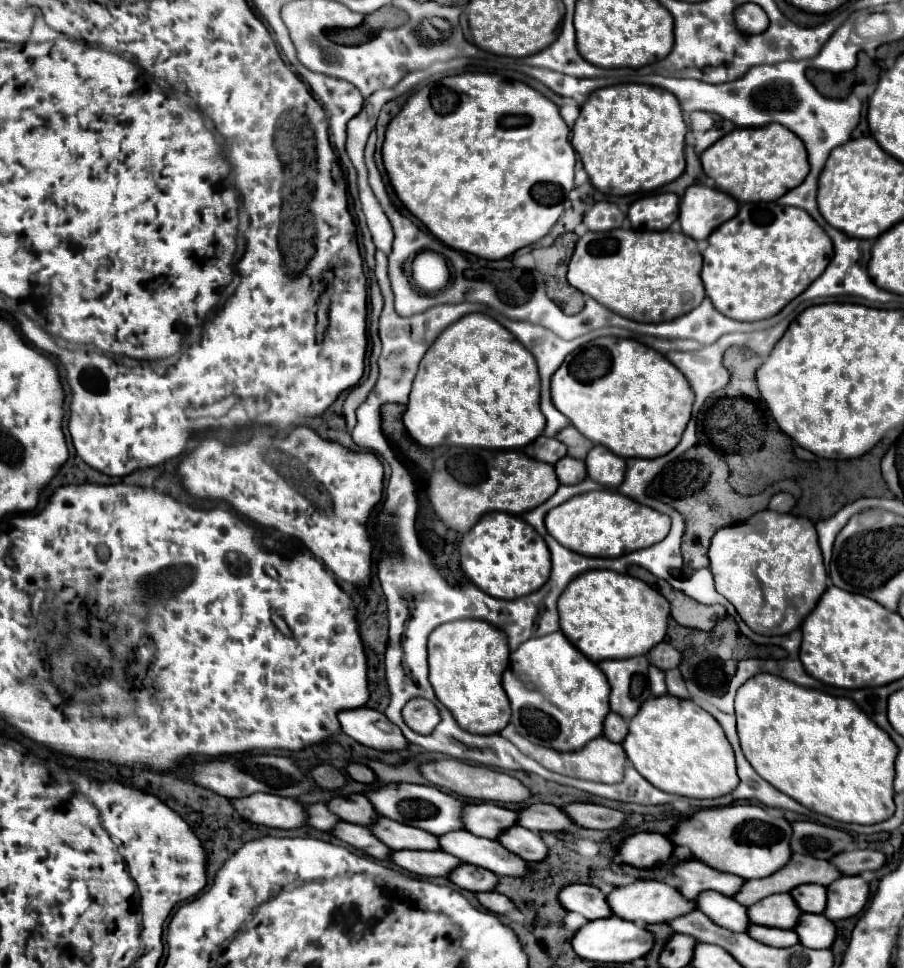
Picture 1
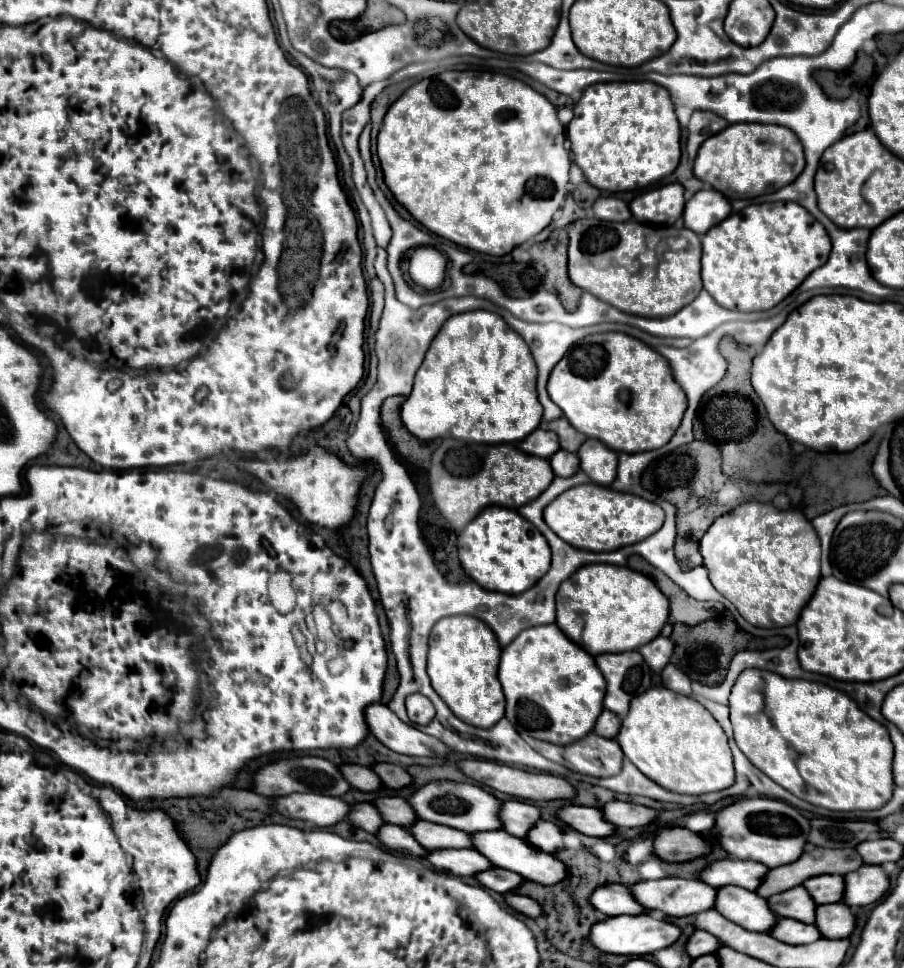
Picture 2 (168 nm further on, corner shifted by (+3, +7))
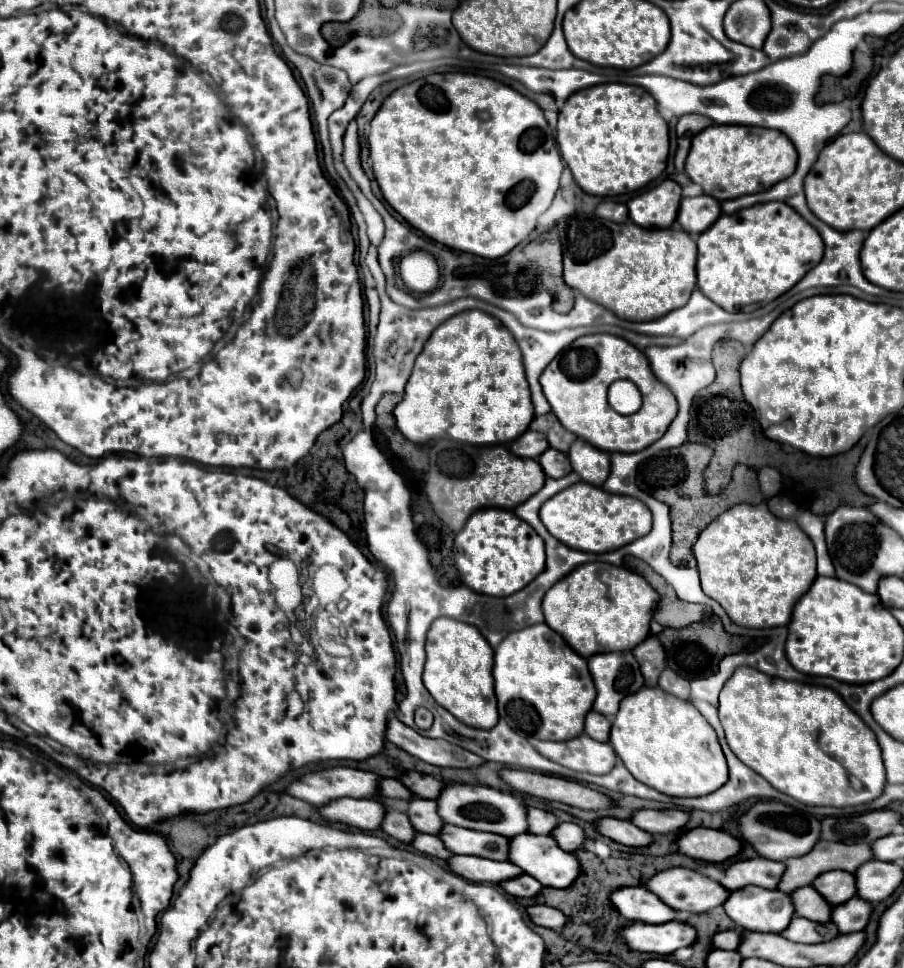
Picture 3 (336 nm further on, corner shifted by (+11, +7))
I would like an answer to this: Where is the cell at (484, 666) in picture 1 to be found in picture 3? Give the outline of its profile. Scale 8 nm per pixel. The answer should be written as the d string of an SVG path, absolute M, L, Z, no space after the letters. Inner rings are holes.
M438 618L432 622L426 638L424 686L442 708L472 728L490 730L498 722L492 666L494 650L480 630L452 618Z

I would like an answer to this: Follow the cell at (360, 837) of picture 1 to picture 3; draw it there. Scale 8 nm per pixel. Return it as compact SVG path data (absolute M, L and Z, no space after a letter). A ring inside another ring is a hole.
M422 832L414 834L410 846L420 854L426 854L426 856L432 856L432 858L438 858L438 860L446 860L446 858L452 856L452 852L448 852L444 848L440 838L432 836L432 834L422 834Z

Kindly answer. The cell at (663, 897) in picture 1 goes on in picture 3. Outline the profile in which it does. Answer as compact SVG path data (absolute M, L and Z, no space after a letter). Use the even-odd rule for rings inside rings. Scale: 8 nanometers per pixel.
M670 868L658 872L644 886L666 906L692 914L718 908L730 894L718 882L686 868Z

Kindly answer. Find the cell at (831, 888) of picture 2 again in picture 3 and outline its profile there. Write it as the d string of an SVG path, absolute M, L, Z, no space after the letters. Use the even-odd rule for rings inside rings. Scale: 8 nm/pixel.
M834 870L834 872L824 872L820 874L812 886L822 894L822 898L836 906L840 902L846 902L852 894L852 874L842 872L842 870Z

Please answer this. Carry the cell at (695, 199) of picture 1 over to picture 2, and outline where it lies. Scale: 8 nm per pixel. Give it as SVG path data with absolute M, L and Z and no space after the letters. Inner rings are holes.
M716 190L696 192L684 208L684 226L696 234L706 234L716 222L730 214L730 202Z

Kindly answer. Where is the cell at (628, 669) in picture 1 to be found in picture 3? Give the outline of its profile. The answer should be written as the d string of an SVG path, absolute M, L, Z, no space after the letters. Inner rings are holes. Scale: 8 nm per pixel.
M632 652L594 654L588 658L588 666L598 690L592 708L600 714L606 714L608 718L618 712L622 698L644 686L644 678Z

